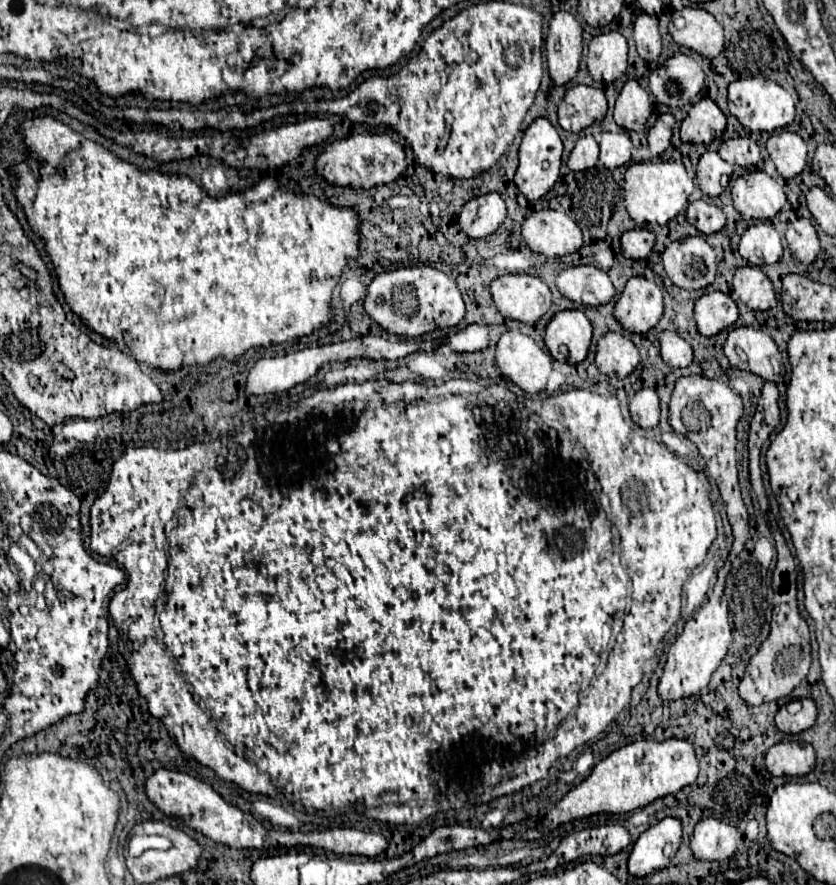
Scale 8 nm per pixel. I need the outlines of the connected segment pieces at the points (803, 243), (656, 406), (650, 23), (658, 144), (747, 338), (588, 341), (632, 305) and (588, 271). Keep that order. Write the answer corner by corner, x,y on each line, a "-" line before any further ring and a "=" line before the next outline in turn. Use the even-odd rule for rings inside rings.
798,219
794,223
788,223
786,241
790,247
790,253
796,261
810,265
816,261
820,253
820,239
816,229
808,219
=
640,389
630,401
630,415
642,429
654,429
660,423
660,399
652,389
=
640,13
634,21
634,43
638,49
638,55
654,63
660,57
662,51
662,37
658,33
658,21
646,13
=
670,113
660,115
656,125
650,129
648,133
648,145
654,157
662,155
666,151
666,147
670,145
670,137
672,137
672,127
674,127
674,117
=
752,327
730,331
724,343
724,353
728,361
742,371
748,369
750,373
774,383
780,383
782,379
782,359
778,345
764,331
-
774,359
778,359
778,371
774,369
=
580,309
560,311
548,323
544,339
554,359
566,361
558,353
558,349
566,345
570,349
568,363
582,363
588,357
588,351
592,345
592,323
=
632,277
622,297
616,301
614,317
626,331
632,333
648,333
660,321
664,313
664,299
662,291
656,283
644,277
=
580,265
580,267
564,269
556,279
556,287
564,297
572,299
578,305
582,303
580,297
584,291
594,293
600,305
610,303
616,295
616,289
614,289
610,277
592,265

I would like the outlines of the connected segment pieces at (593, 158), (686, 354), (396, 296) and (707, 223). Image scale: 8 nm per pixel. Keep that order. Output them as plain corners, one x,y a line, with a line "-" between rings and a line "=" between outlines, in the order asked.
584,135
578,139
576,147
572,149
572,153
568,157
568,167
572,171
592,169
598,163
598,153
600,153
600,147
598,147
596,139
592,135
=
664,331
660,335
660,353
664,363
668,363
674,369
688,367
694,359
690,343
686,343
676,331
=
430,265
376,275
368,285
364,309
382,329
402,337
420,337
436,329
454,327
466,315
466,305
456,283
=
692,201
688,205
688,213
690,217
694,215
694,227
704,233
704,235
712,235
712,233
718,233
726,227
726,215
720,207
716,205
710,205
706,201

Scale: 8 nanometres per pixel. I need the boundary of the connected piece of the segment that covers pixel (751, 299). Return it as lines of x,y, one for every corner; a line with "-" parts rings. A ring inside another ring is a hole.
740,267
732,283
738,299
754,311
768,311
778,303
772,281
760,267

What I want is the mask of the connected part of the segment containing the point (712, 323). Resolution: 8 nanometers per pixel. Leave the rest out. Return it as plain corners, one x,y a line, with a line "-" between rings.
714,291
702,295
696,301
694,321
698,325
700,335
704,337
714,337
720,331
726,331
730,325
736,323
736,319
738,319
738,307
730,295

